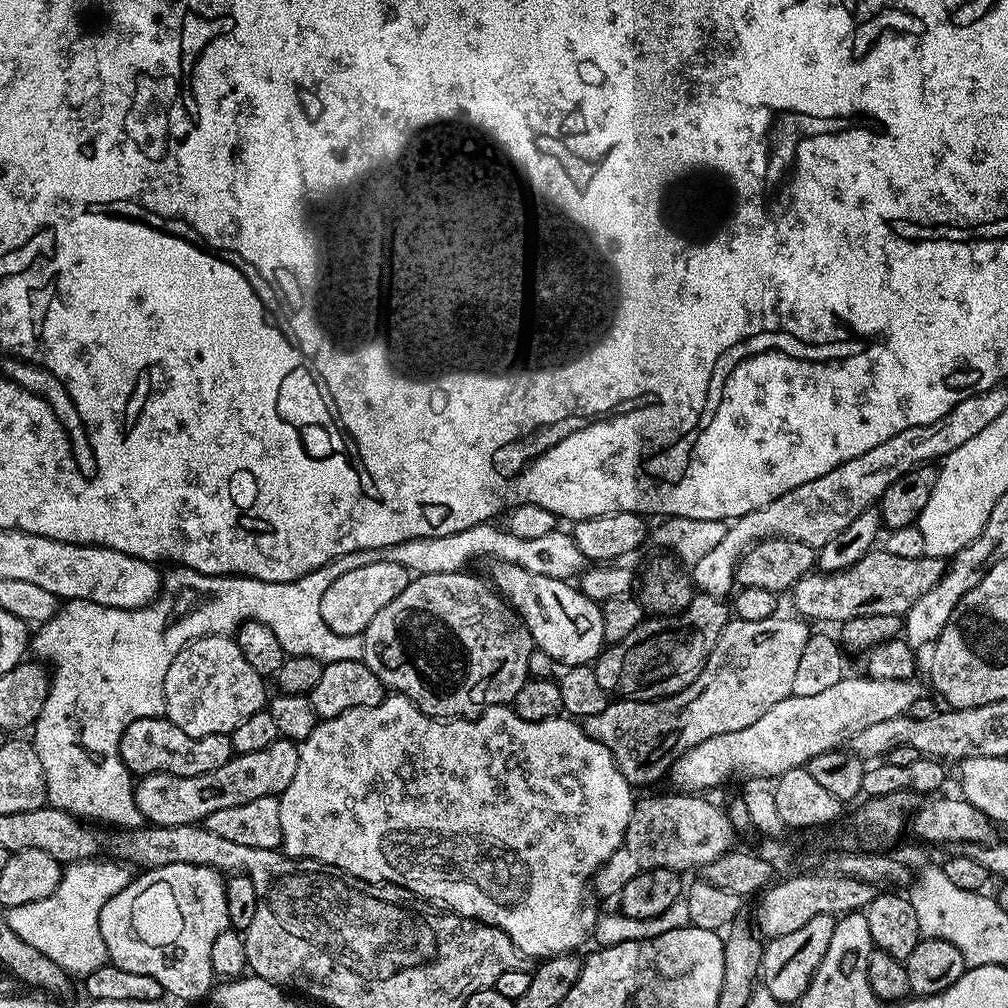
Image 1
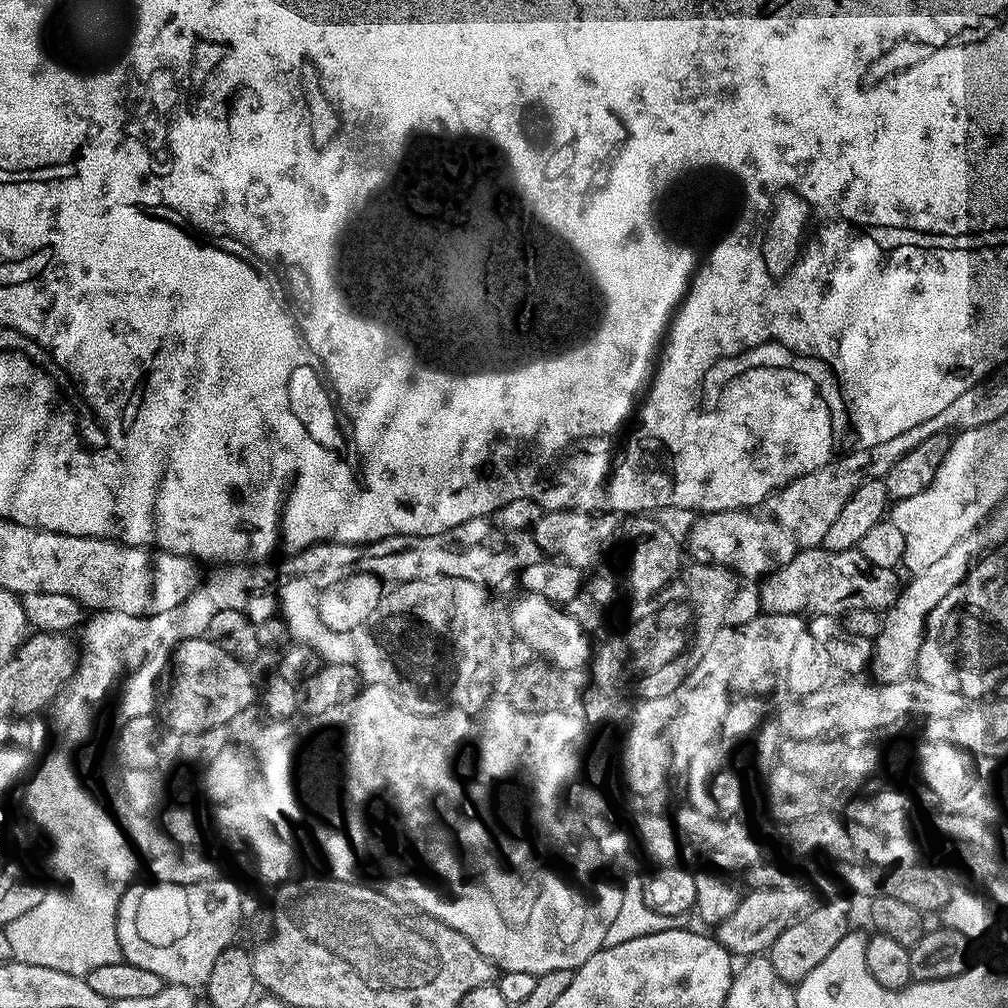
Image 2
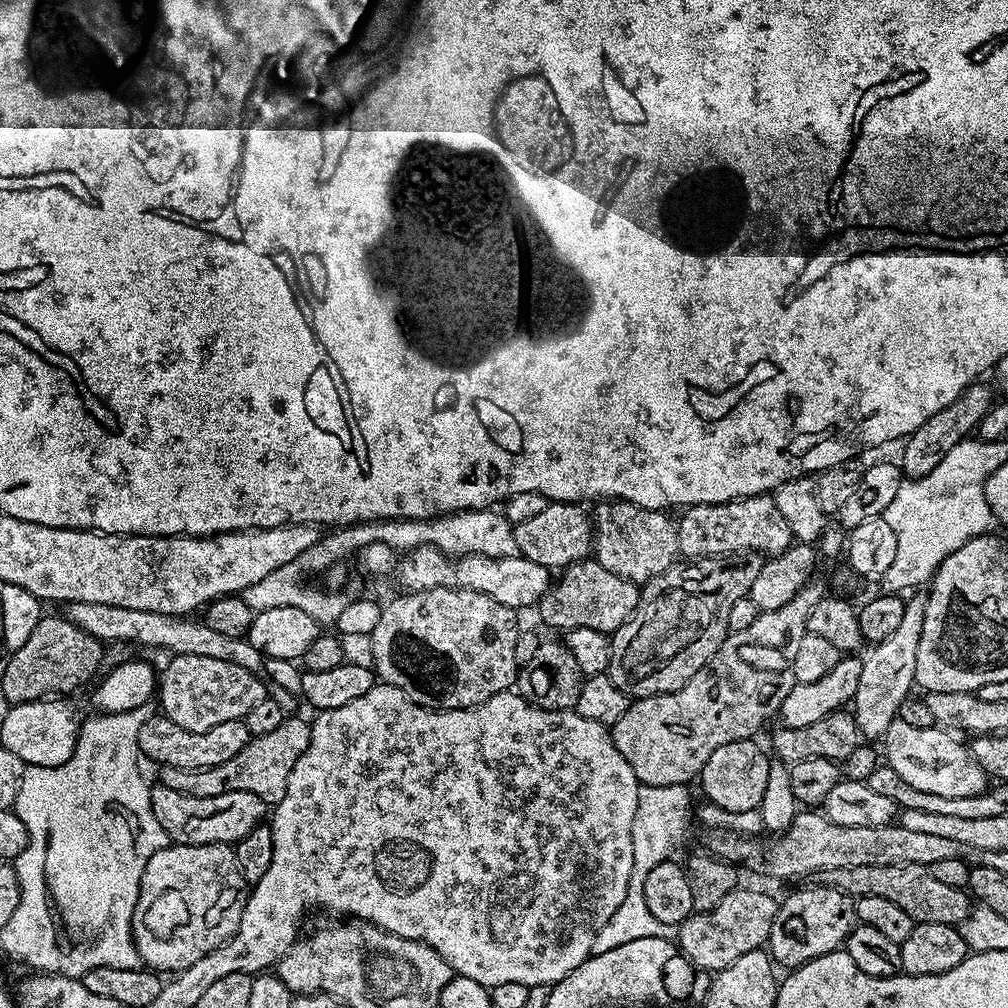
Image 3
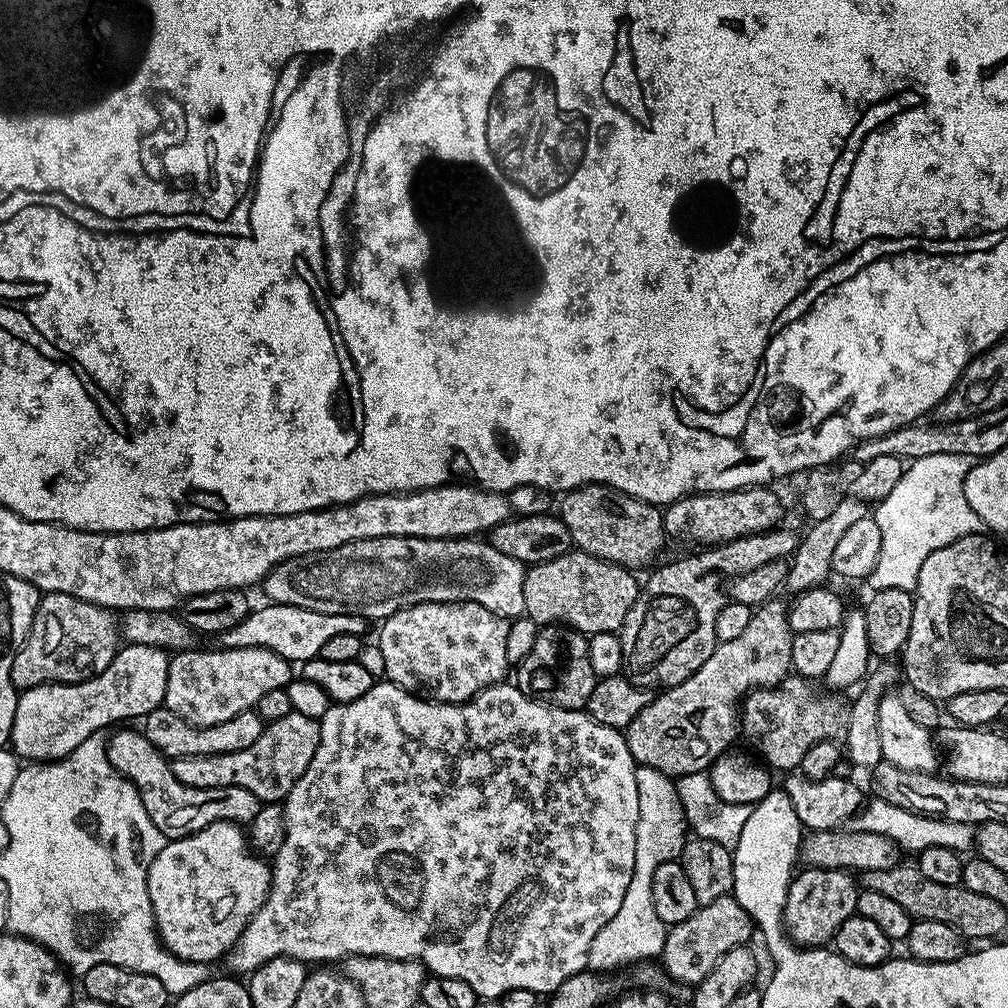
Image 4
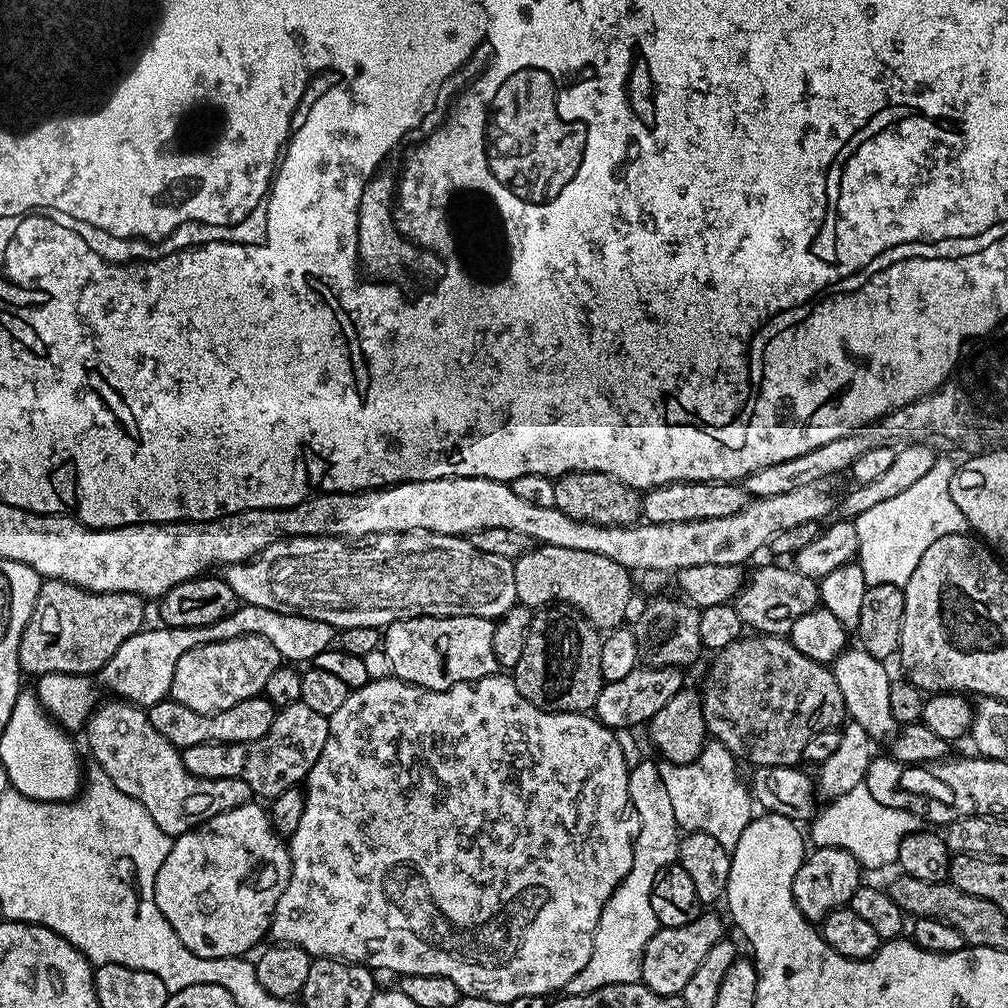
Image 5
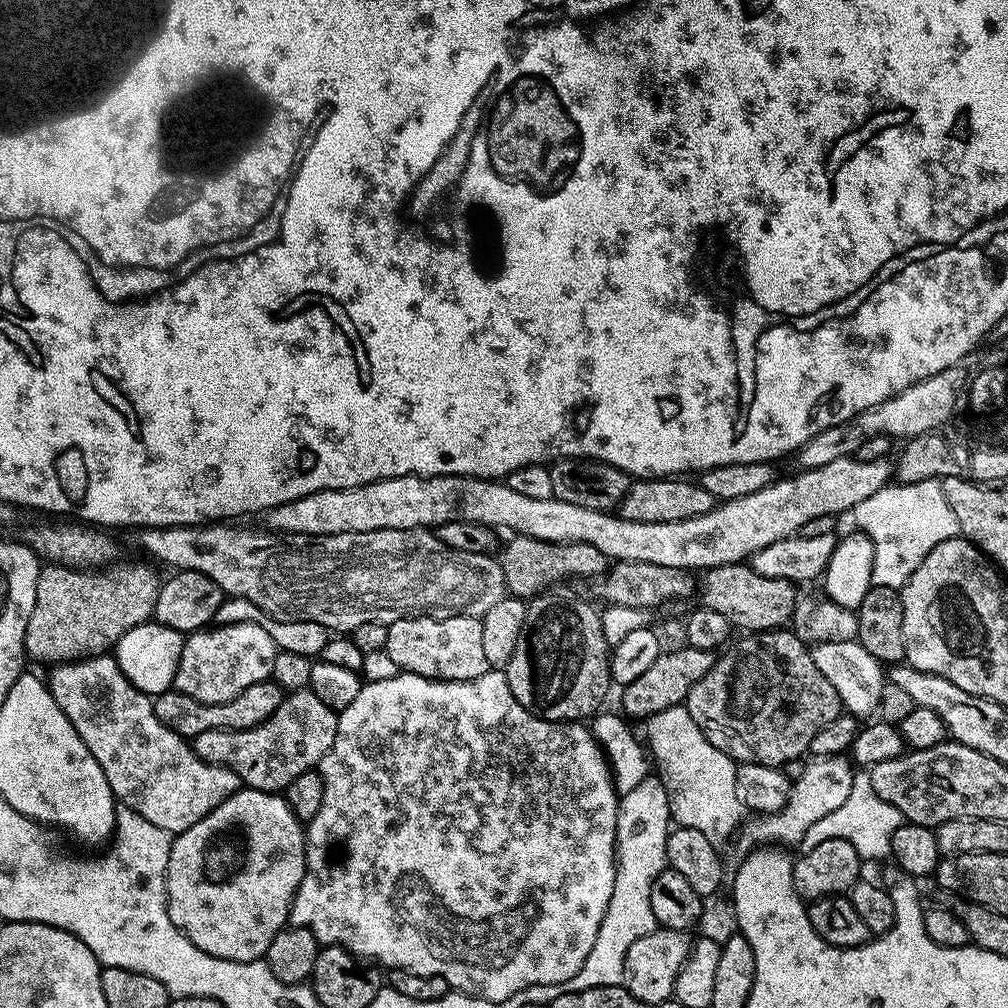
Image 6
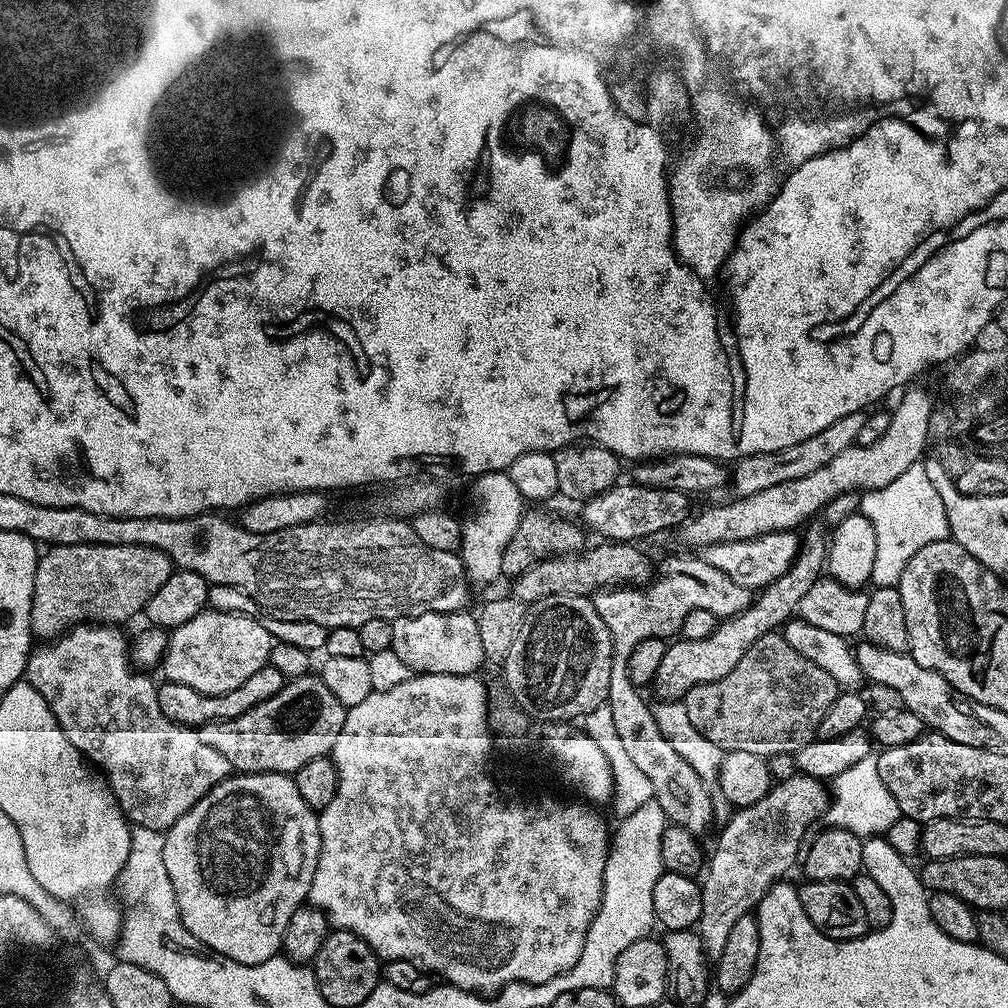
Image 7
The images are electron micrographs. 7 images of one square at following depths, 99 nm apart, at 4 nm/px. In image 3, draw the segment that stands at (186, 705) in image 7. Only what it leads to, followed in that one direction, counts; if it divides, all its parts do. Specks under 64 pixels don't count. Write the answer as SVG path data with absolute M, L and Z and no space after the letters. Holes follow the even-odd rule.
M152 714L142 726L142 730L138 730L138 746L145 761L153 760L156 766L178 766L186 770L222 766L222 762L230 762L230 758L234 758L234 754L239 754L242 746L249 744L252 738L243 719L221 722L206 733L194 733L178 726L178 722L174 722L166 715Z

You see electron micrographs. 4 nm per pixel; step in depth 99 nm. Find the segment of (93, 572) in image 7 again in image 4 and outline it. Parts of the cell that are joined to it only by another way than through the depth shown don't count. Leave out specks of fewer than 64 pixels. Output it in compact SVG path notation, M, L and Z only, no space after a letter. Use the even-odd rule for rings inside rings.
M45 592L32 619L28 637L20 643L10 666L17 690L43 684L77 684L110 666L122 644L122 632L112 625L113 609L103 608L61 592Z

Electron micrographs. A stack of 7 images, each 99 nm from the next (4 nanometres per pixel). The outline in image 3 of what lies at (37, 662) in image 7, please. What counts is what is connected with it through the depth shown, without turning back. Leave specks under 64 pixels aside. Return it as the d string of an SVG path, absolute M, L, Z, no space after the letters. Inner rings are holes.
M162 783L152 788L152 809L158 826L166 830L172 844L226 844L235 846L254 826L265 823L269 805L258 794L246 790L234 790L230 794L214 794L214 798L198 798L194 794L182 794L170 790Z

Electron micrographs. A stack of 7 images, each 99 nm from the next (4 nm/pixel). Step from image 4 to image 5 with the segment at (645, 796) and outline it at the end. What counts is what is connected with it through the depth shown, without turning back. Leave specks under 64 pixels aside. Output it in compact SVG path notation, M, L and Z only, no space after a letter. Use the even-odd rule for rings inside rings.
M644 758L637 765L629 767L628 785L630 786L630 802L634 802L634 810L638 810L640 829L634 842L634 862L630 866L630 874L622 878L622 882L610 894L604 909L612 912L612 928L628 928L628 976L604 976L604 986L615 984L634 984L640 980L642 958L646 950L646 942L654 938L660 929L658 918L654 918L654 906L650 906L650 894L654 890L654 878L666 866L677 863L682 830L676 824L674 810L665 784L662 783L660 764L650 758Z

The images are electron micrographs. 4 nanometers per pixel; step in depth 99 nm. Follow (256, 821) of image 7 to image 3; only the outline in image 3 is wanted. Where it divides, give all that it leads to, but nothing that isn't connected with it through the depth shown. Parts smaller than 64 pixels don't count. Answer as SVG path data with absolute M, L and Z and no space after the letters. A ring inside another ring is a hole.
M172 844L158 850L146 862L140 893L132 915L132 941L141 961L157 973L179 974L198 958L225 944L238 930L249 889L238 870L236 853L226 844Z

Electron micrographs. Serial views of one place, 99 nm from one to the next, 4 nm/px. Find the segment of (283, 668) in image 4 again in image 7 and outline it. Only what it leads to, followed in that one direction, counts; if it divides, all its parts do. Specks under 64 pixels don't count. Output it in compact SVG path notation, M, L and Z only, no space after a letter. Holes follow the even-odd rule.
M209 607L203 612L194 614L190 622L171 629L168 636L168 646L164 649L163 679L167 682L182 682L182 686L190 686L190 690L198 690L198 694L226 694L230 690L238 690L246 678L258 674L262 666L268 663L270 650L274 643L274 637L266 623L259 624L252 616L244 616L243 611L219 612L214 607Z

